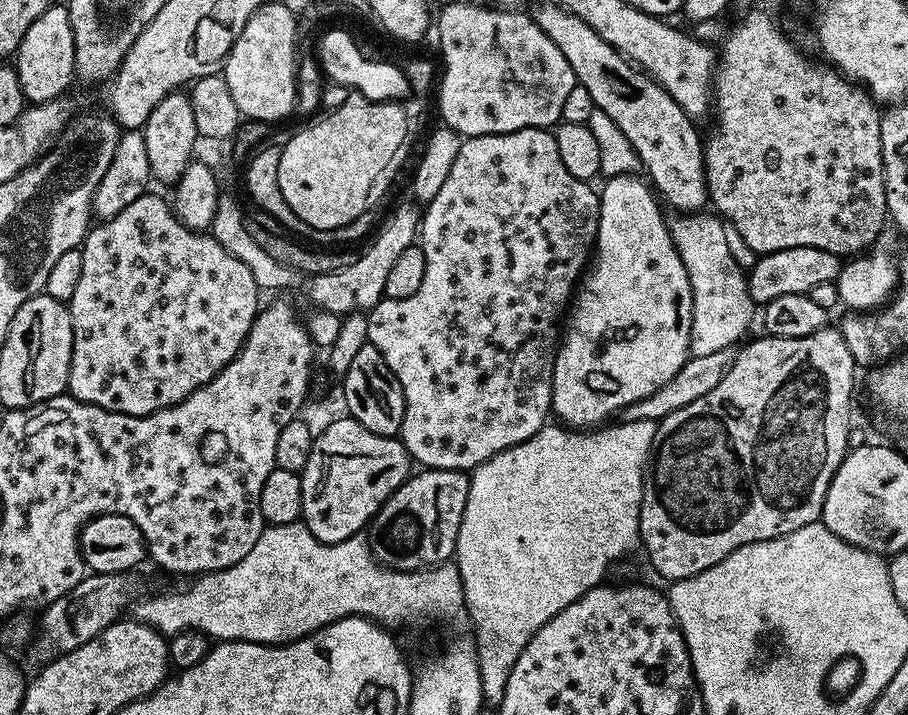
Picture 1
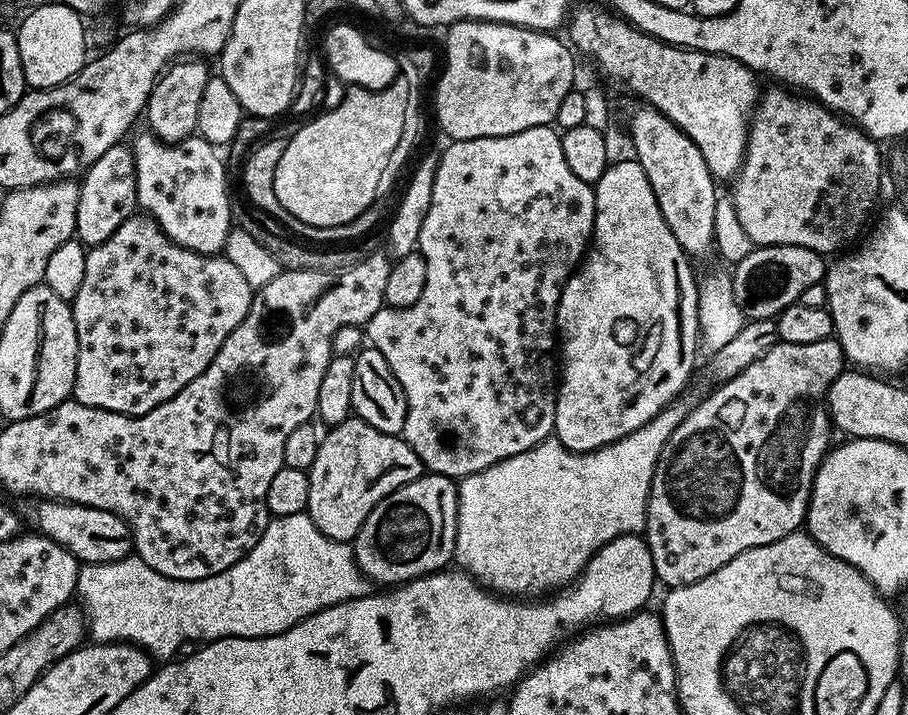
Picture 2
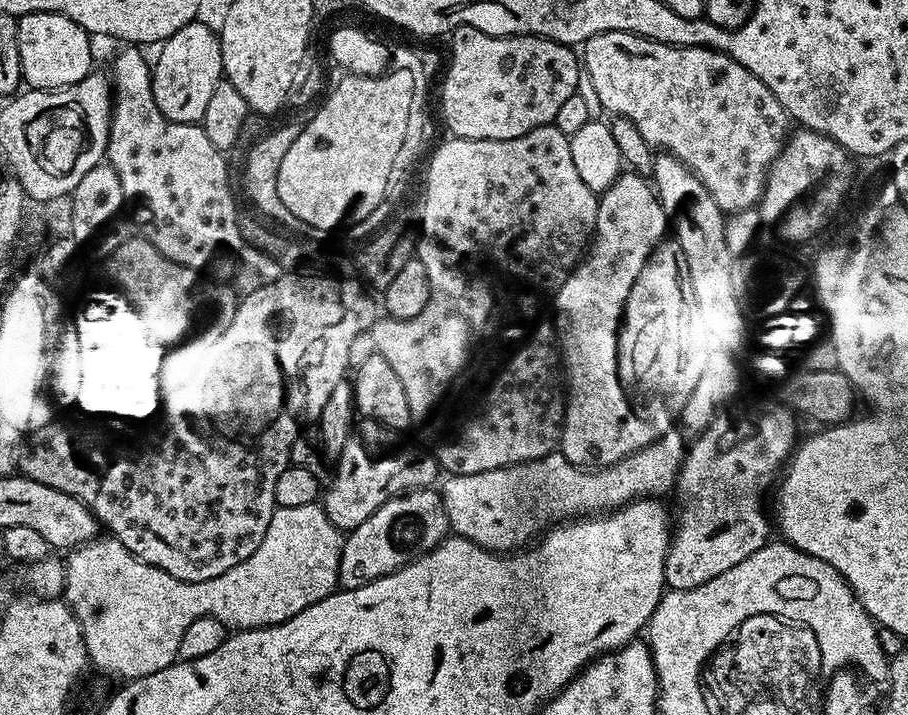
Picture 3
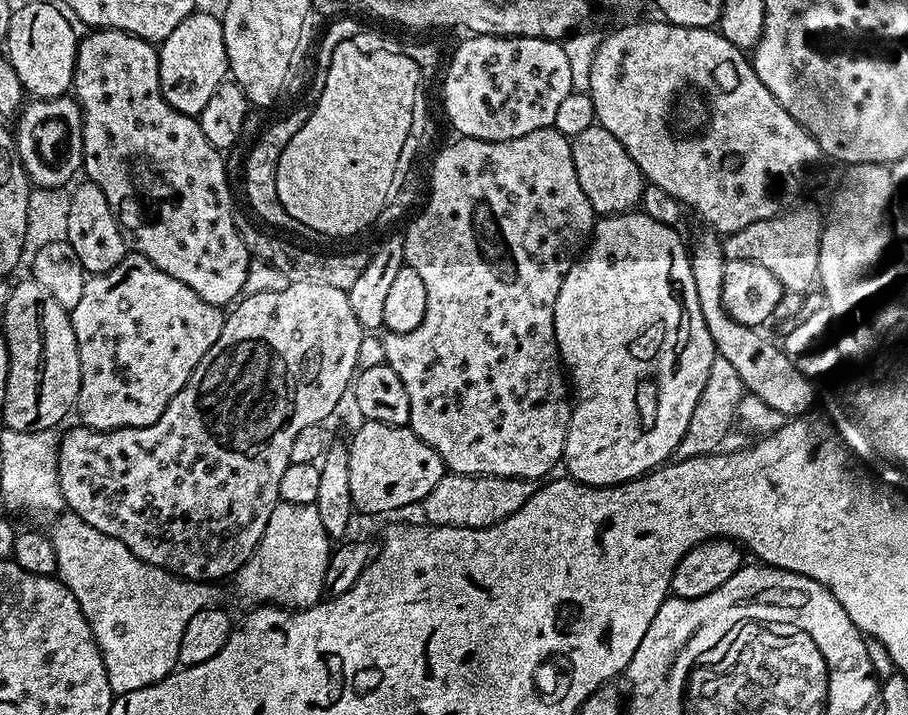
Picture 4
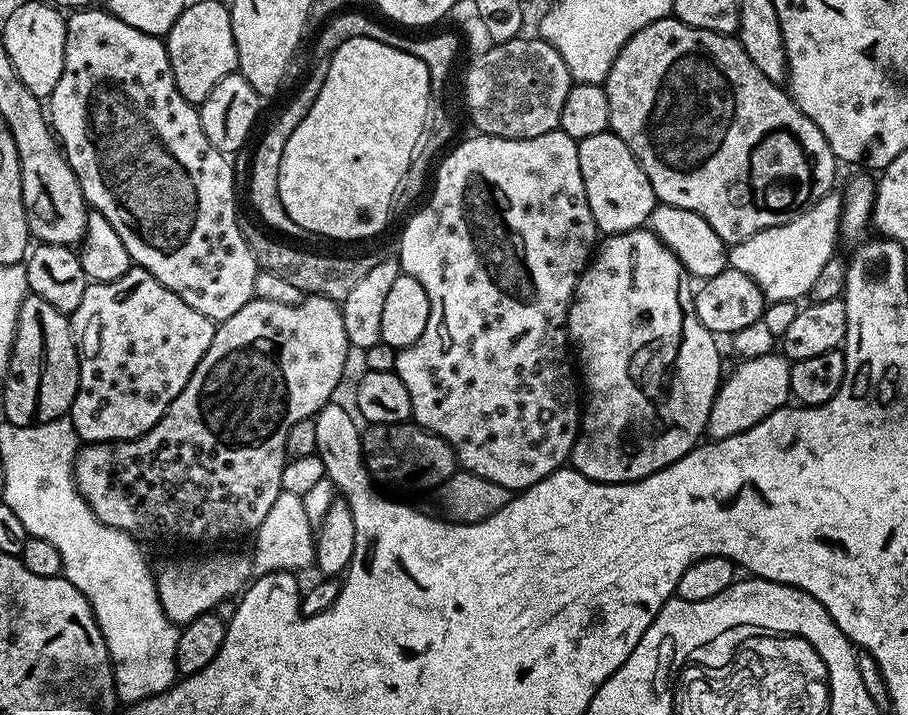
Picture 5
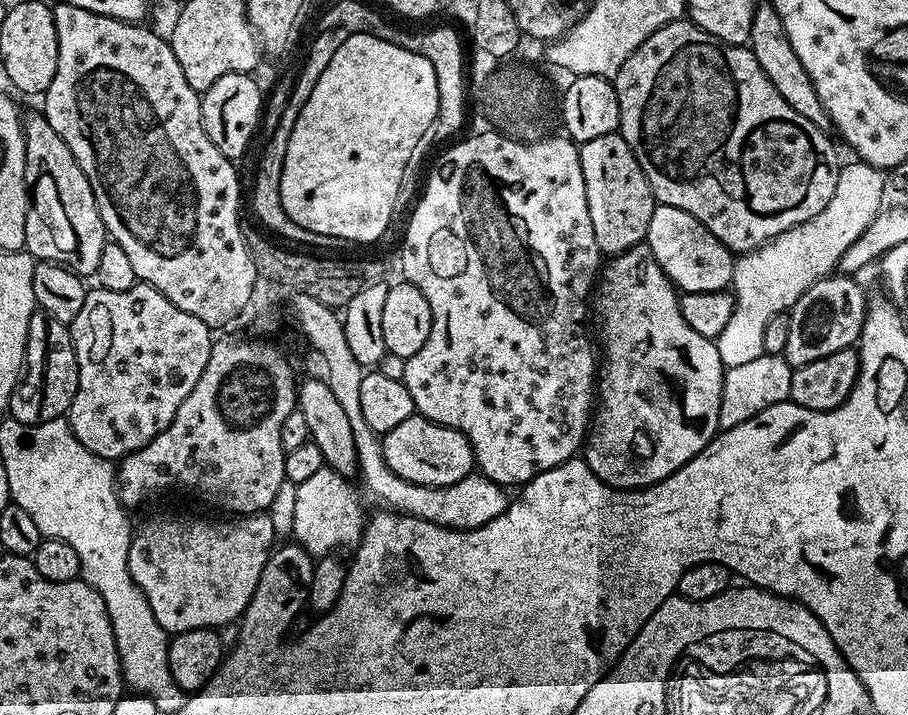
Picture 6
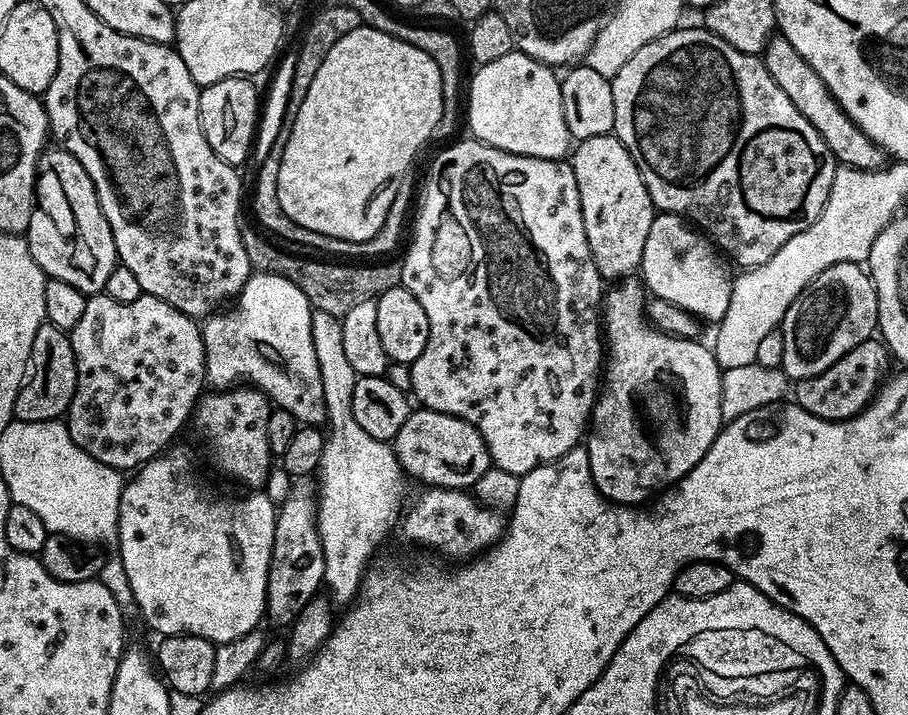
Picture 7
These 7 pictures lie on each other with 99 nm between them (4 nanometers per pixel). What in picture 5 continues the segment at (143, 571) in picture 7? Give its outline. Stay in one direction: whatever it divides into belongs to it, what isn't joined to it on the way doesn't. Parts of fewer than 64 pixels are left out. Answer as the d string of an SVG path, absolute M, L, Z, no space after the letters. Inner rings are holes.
M220 552L217 556L204 556L201 560L180 560L159 569L156 589L173 624L185 626L204 613L211 613L223 600L239 597L253 579L252 561L240 552Z

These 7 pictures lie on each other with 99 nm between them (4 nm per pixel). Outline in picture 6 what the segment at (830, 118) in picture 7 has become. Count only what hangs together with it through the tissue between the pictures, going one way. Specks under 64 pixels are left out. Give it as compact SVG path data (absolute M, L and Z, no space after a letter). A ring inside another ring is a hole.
M757 3L754 10L754 26L750 28L747 47L751 48L754 58L758 58L758 66L762 66L774 90L778 90L778 94L782 94L782 98L790 102L790 107L798 110L802 118L810 118L814 126L831 133L833 131L832 120L826 114L822 102L818 102L814 82L810 82L810 74L806 74L806 66L802 66L798 54L794 54L794 46L790 46L790 38L786 38L786 30L782 26L782 18L778 18L778 10L774 10L772 3Z

